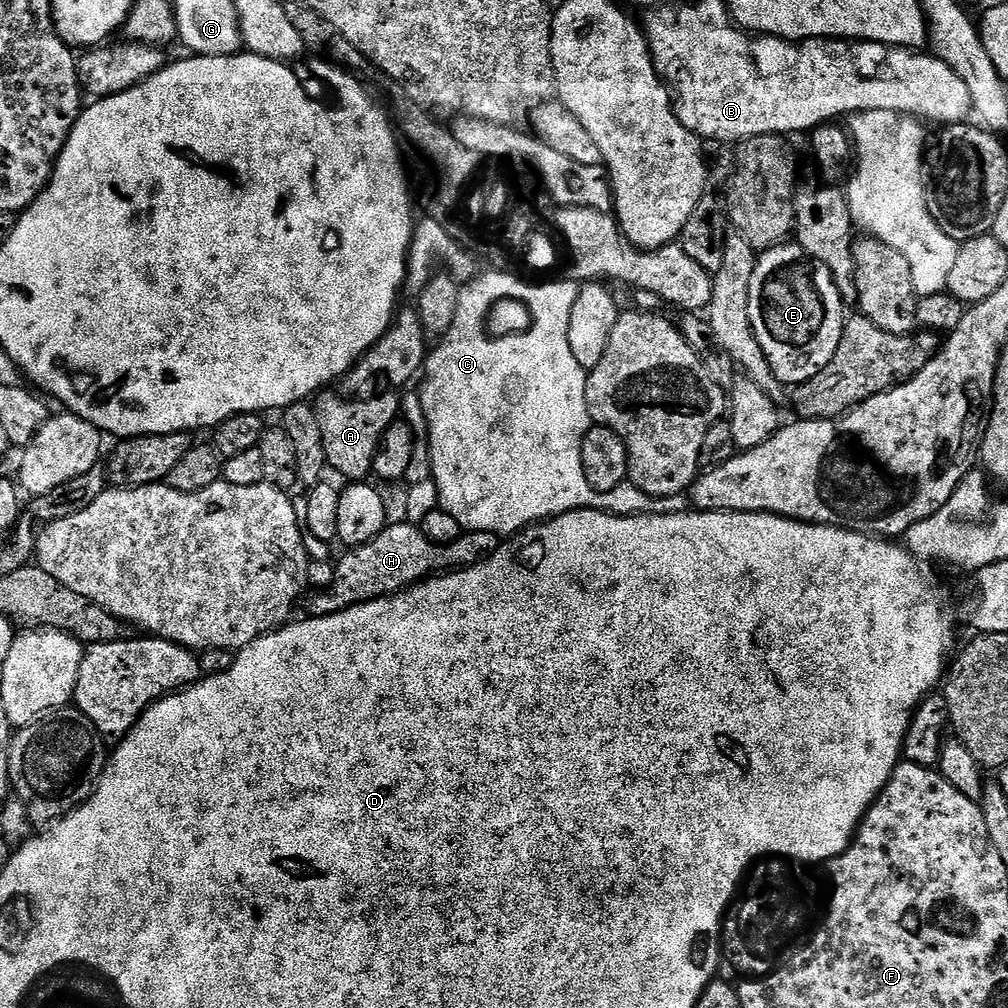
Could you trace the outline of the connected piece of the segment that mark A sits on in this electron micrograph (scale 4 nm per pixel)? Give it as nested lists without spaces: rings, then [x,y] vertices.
[[[332,390],[317,395],[314,400],[318,430],[322,430],[322,446],[328,459],[327,467],[332,468],[348,482],[364,482],[372,476],[372,463],[376,449],[380,446],[380,437],[391,424],[397,423],[400,412],[400,400],[395,391],[373,394],[370,399],[345,398],[335,396]]]

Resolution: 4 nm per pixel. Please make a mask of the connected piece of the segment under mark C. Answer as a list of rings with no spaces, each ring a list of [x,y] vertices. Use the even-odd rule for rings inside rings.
[[[520,279],[520,288],[522,288],[522,298],[515,296],[501,296],[493,304],[492,311],[486,308],[488,324],[485,327],[485,333],[482,334],[482,328],[476,326],[478,322],[464,324],[464,328],[458,332],[460,326],[450,324],[450,328],[444,336],[439,337],[436,349],[427,353],[422,369],[422,379],[420,384],[420,408],[424,411],[424,420],[428,423],[428,456],[432,459],[432,472],[439,493],[439,507],[446,510],[448,514],[457,519],[460,528],[469,532],[490,532],[501,538],[507,538],[518,532],[532,527],[533,524],[543,523],[545,520],[561,516],[563,513],[573,512],[575,509],[594,508],[600,511],[615,511],[621,516],[637,515],[656,515],[658,513],[682,513],[689,511],[690,500],[687,495],[667,496],[657,500],[653,496],[648,496],[644,491],[638,490],[631,481],[627,480],[620,484],[618,492],[600,493],[593,490],[586,478],[584,459],[582,450],[584,449],[585,436],[590,427],[590,417],[588,407],[586,406],[586,382],[588,381],[588,372],[574,358],[570,351],[570,310],[574,310],[574,302],[578,298],[581,285],[575,280],[554,280],[551,282],[529,282],[527,279]],[[515,312],[521,312],[520,321],[509,330],[508,336],[496,336],[504,328],[503,316],[512,316]]]

